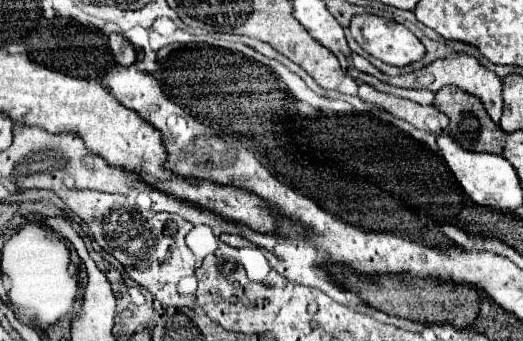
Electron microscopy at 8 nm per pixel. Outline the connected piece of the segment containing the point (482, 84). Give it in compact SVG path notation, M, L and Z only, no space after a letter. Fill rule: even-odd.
M352 52L352 62L354 66L360 70L360 72L366 72L366 74L372 74L376 76L380 82L386 82L386 84L392 84L392 86L398 86L398 88L414 88L414 90L432 90L432 92L438 92L442 86L448 86L448 84L454 84L458 86L460 90L476 96L482 106L486 108L486 112L490 114L492 122L496 126L500 126L500 116L502 116L502 80L486 70L484 66L480 66L480 62L472 56L466 56L466 54L454 54L452 58L446 58L446 60L436 60L432 62L430 66L422 68L422 70L416 70L412 74L404 74L404 76L386 76L386 74L380 74L380 70L376 70L366 58L358 56L356 52Z

